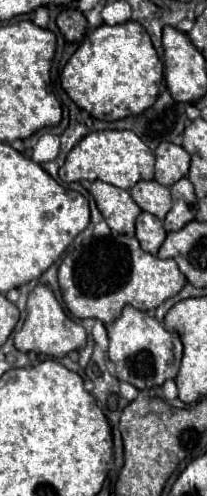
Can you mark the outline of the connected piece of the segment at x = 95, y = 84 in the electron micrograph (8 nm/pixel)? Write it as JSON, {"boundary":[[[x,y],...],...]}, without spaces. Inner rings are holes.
{"boundary":[[[133,20],[115,26],[101,24],[95,28],[61,72],[61,86],[69,98],[101,120],[121,120],[145,112],[157,100],[161,80],[163,62],[159,60],[147,30]]]}

